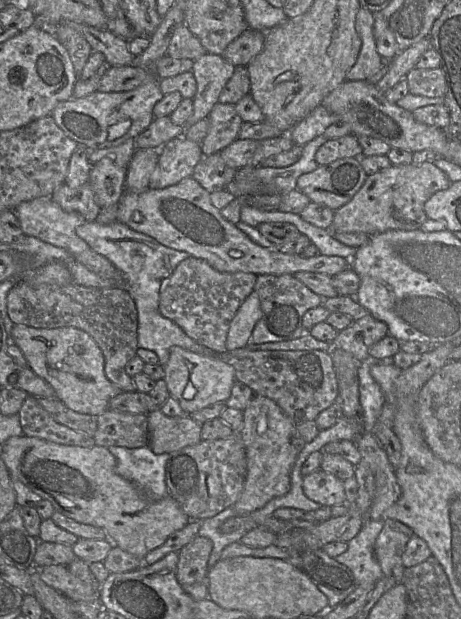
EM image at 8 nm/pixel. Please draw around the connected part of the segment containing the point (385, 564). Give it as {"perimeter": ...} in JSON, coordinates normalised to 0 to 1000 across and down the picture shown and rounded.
{"perimeter":[[[837,838],[813,877],[813,898],[833,932],[868,943],[879,916],[874,893],[887,872],[898,866],[896,856],[861,840]]]}

